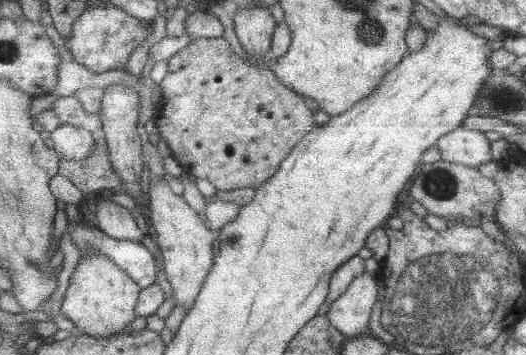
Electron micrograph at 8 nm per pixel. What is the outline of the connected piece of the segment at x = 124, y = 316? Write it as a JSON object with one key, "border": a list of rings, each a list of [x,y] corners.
{"border":[[[90,251],[80,260],[72,276],[62,303],[62,312],[74,322],[79,333],[86,333],[94,338],[110,338],[126,332],[138,318],[137,307],[142,289],[127,271],[108,259],[108,256]]]}

